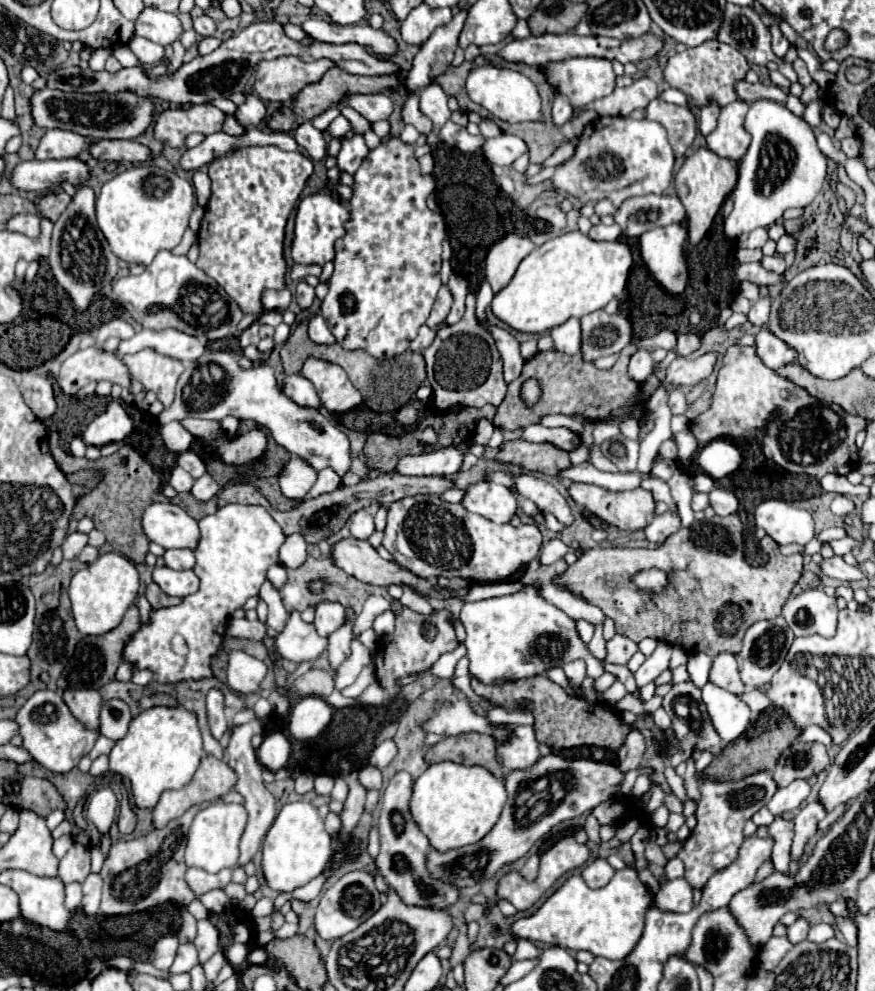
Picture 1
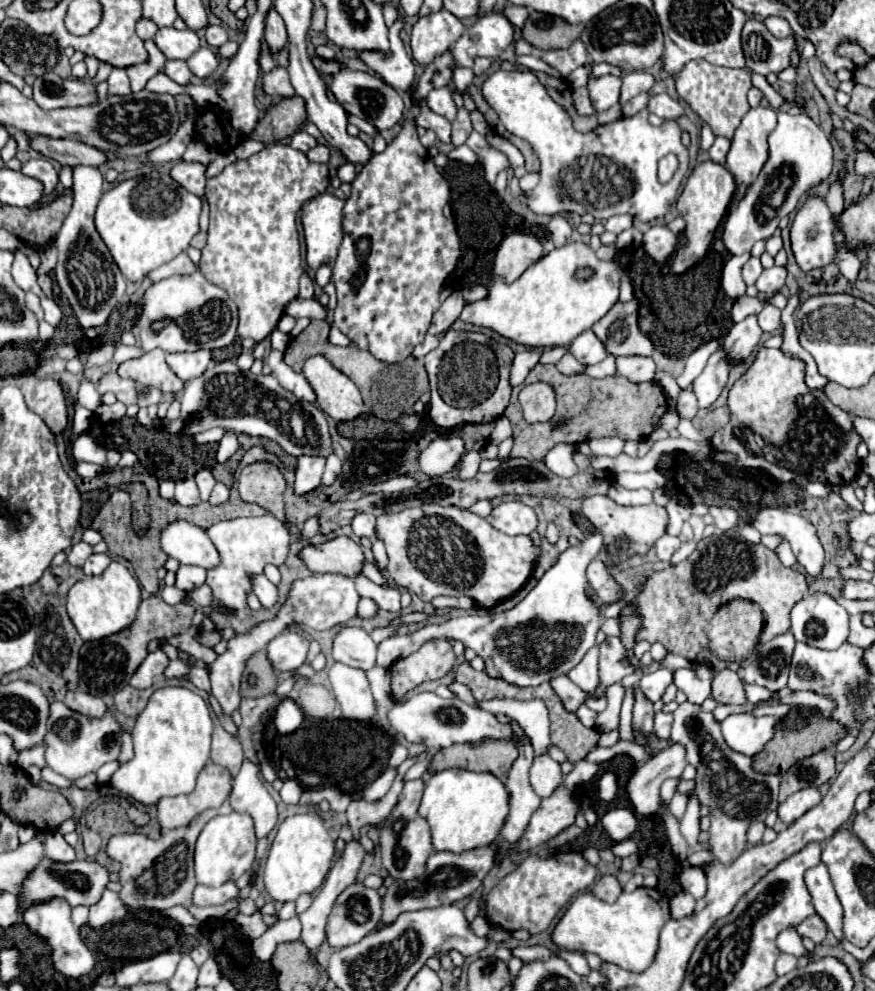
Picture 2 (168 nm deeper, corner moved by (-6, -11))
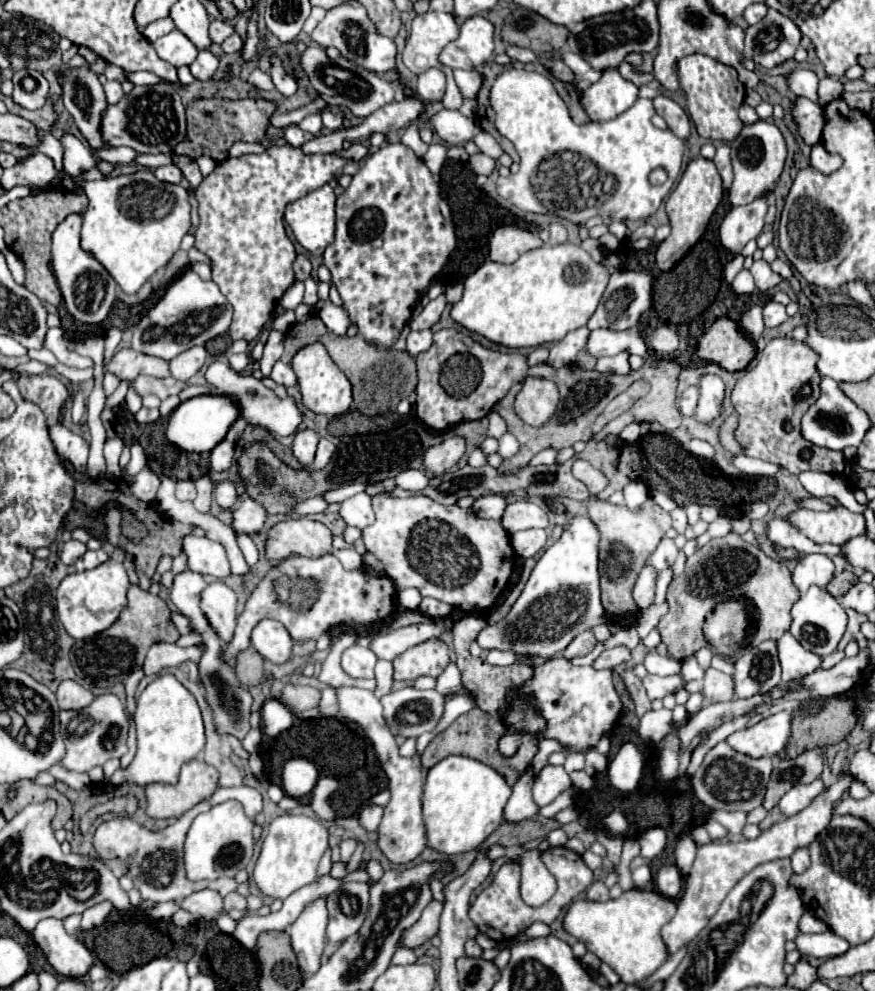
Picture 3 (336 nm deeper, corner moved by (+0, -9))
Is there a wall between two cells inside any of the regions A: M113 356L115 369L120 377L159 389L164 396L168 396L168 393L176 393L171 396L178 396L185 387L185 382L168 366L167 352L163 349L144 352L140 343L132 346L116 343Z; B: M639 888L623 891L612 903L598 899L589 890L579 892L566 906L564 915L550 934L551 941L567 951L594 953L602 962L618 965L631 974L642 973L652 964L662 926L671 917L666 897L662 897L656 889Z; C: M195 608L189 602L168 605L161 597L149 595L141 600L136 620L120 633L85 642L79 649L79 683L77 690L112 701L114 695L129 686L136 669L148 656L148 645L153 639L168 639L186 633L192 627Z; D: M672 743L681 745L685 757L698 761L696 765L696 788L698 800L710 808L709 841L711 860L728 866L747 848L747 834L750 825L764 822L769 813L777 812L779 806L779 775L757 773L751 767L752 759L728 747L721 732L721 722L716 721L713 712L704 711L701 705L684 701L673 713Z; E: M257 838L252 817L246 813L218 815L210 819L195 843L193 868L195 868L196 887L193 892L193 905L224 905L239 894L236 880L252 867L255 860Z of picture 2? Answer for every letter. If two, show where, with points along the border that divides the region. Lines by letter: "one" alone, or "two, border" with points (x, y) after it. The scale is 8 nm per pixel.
A: two, border (145, 353), (130, 359), (116, 365)
B: one
C: one
D: one
E: two, border (234, 882), (226, 880), (217, 885), (197, 884)

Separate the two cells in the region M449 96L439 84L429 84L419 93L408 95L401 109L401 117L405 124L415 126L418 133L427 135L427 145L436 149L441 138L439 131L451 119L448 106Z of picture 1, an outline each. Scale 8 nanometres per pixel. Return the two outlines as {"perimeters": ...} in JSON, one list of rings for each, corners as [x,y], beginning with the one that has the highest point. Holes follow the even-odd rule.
{"perimeters":[[[[429,84],[419,90],[419,108],[433,125],[431,133],[427,135],[427,145],[431,150],[436,149],[441,138],[439,131],[451,119],[451,110],[448,106],[449,96],[439,84]]],[[[418,93],[408,95],[401,111],[401,117],[405,124],[412,124],[420,134],[429,135],[431,133],[433,125],[431,125],[431,120],[419,108]]]]}

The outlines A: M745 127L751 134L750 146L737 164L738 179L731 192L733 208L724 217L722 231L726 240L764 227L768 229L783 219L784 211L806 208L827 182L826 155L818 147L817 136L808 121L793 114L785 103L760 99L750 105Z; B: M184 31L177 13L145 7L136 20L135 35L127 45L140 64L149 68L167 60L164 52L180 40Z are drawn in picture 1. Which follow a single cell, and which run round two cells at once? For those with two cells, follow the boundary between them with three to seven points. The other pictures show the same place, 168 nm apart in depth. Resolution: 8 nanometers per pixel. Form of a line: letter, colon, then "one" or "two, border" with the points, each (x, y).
A: one
B: two, border (135, 35), (147, 37), (152, 41), (160, 43), (166, 49)

